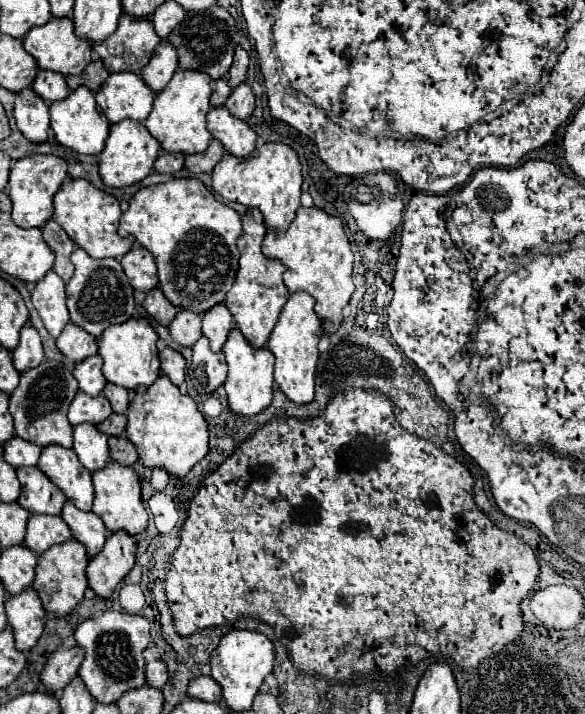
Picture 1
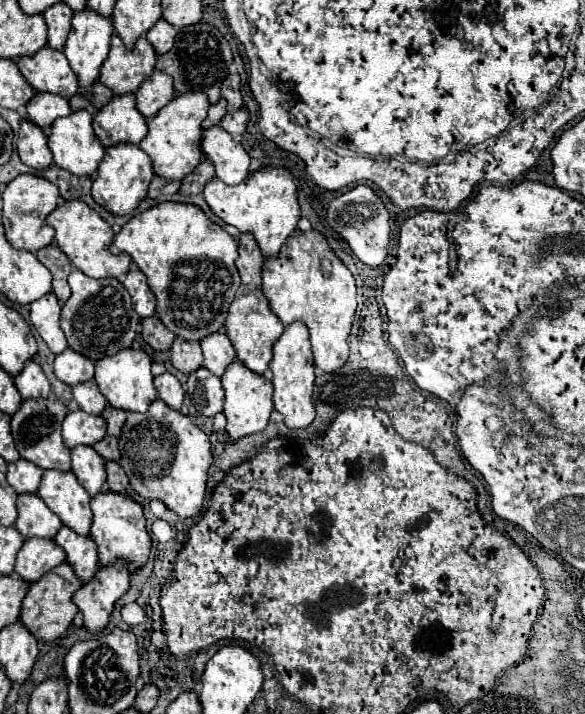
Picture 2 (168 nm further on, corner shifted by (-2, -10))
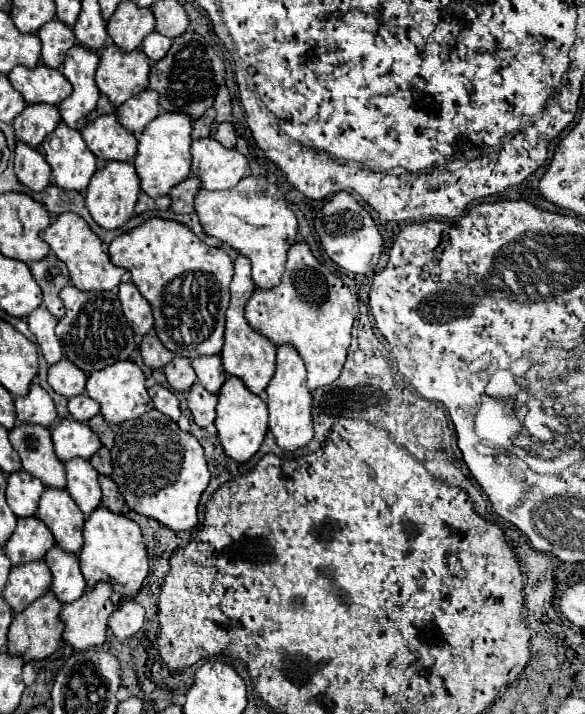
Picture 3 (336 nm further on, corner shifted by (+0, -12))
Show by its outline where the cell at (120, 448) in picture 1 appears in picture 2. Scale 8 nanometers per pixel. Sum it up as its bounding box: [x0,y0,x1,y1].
[106,460,128,492]

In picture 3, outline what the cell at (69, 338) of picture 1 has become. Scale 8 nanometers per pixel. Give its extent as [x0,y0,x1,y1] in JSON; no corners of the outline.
[48,360,86,398]

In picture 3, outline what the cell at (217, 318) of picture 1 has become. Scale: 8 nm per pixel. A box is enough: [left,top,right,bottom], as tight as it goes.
[192,356,226,394]

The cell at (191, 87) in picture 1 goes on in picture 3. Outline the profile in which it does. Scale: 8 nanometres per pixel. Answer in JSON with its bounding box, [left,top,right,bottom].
[134,112,192,198]

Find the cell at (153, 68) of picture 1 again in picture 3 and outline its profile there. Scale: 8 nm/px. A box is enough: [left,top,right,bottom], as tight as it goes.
[118,90,160,136]

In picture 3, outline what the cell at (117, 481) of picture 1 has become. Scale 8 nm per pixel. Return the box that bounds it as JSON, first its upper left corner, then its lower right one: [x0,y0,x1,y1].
[80,506,148,602]

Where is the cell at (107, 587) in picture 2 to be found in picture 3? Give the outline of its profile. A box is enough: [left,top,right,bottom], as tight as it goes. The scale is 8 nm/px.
[60,584,114,650]

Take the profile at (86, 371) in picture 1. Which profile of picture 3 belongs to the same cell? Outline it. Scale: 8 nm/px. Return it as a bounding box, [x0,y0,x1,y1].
[68,394,100,422]

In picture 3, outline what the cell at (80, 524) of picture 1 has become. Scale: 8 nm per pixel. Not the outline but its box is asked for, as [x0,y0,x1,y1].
[46,548,86,604]

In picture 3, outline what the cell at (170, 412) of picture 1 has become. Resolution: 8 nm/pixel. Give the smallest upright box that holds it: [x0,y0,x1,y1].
[110,410,210,532]

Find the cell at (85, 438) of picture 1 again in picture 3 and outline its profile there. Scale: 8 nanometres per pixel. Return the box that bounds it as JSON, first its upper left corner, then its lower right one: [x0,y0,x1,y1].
[66,460,100,518]

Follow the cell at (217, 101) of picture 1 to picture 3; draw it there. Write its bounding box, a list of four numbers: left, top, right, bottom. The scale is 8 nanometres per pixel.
[192,108,216,140]

